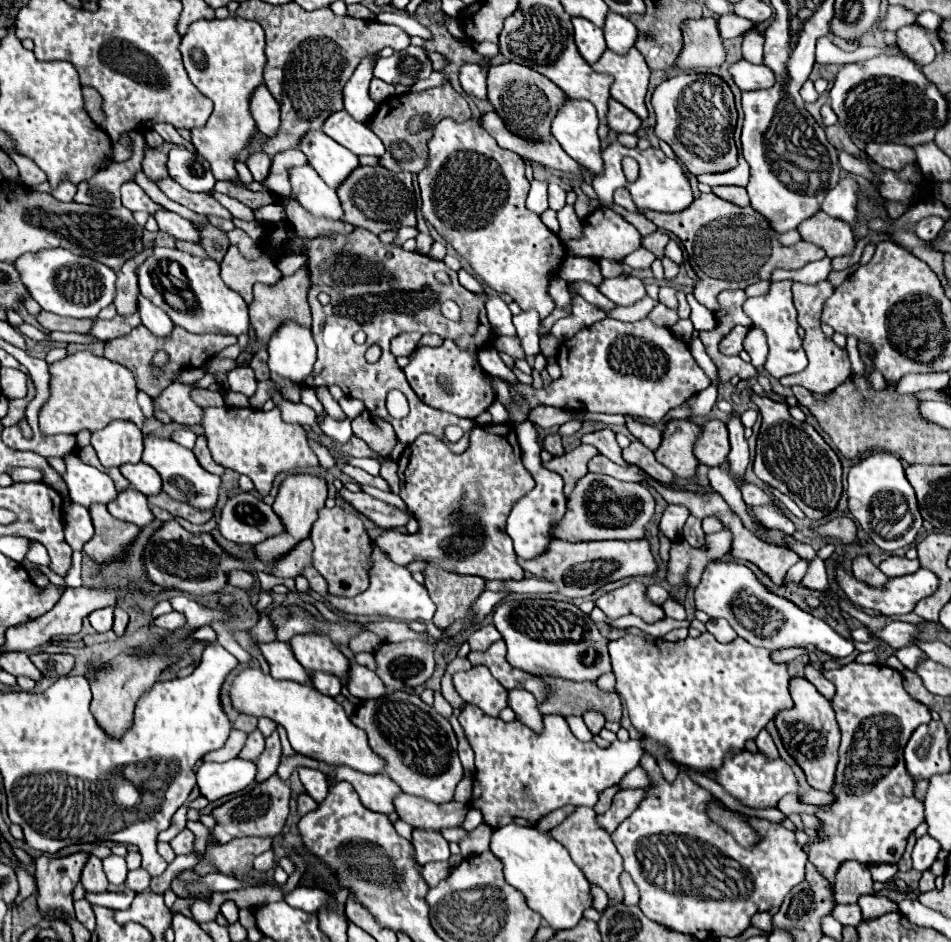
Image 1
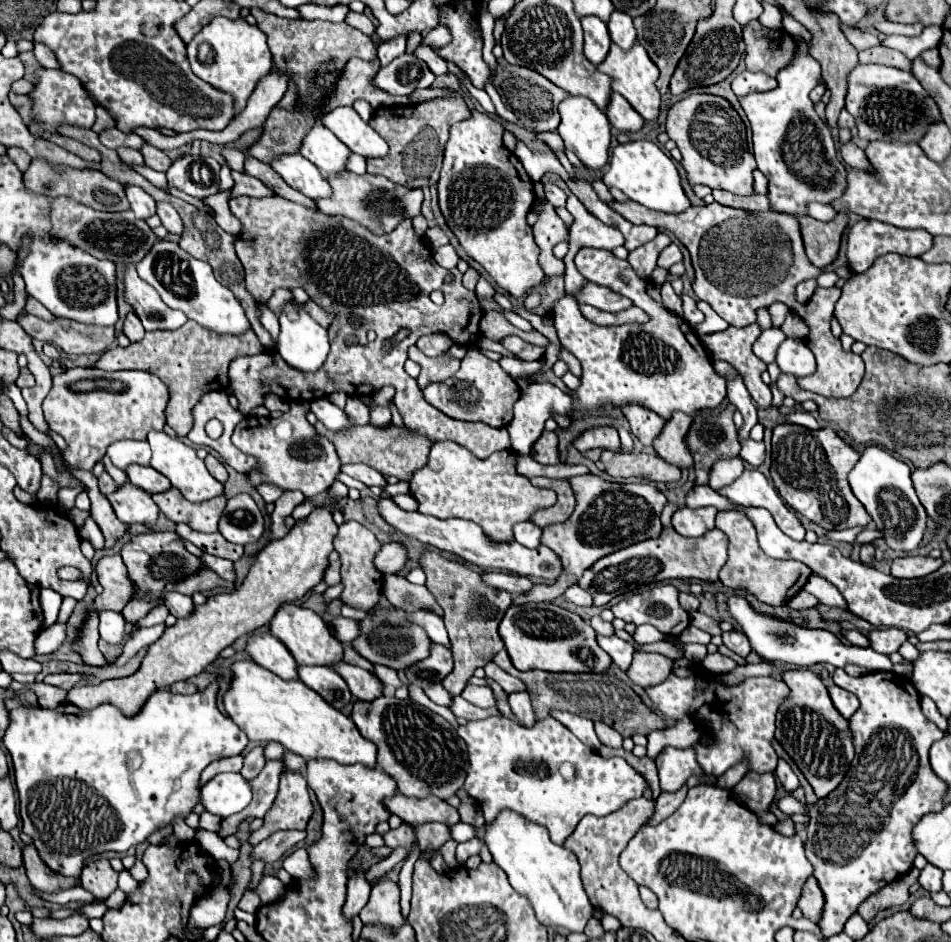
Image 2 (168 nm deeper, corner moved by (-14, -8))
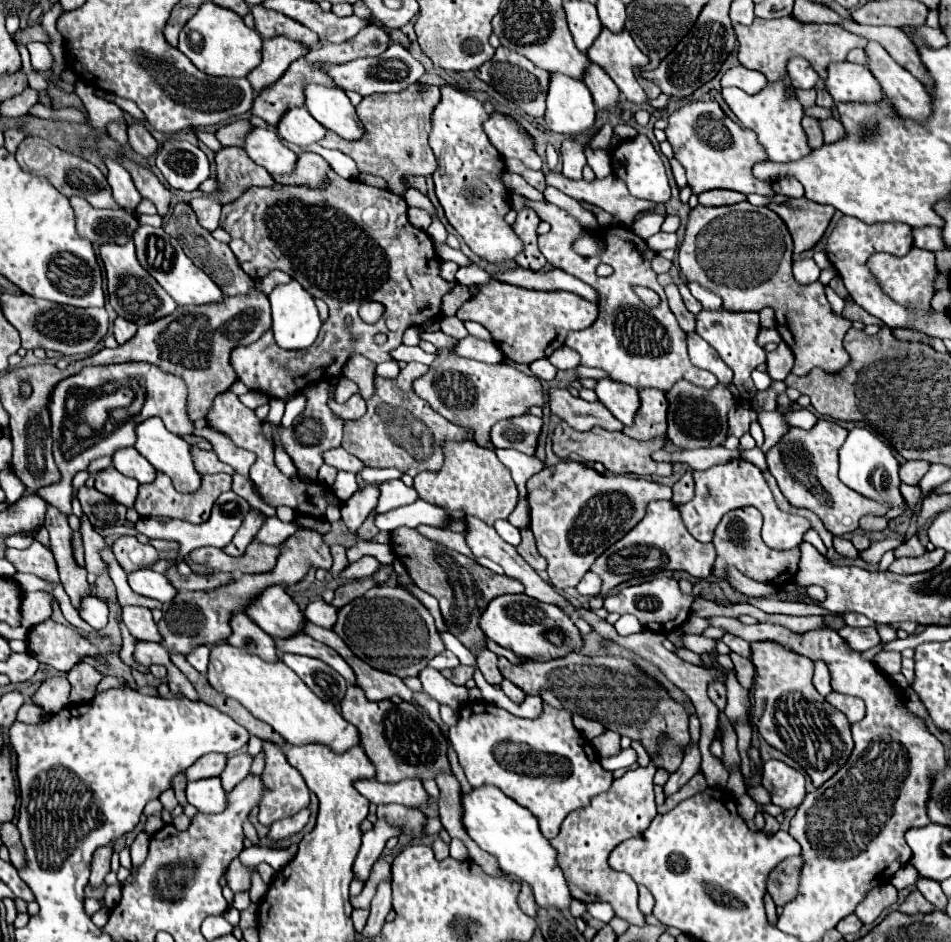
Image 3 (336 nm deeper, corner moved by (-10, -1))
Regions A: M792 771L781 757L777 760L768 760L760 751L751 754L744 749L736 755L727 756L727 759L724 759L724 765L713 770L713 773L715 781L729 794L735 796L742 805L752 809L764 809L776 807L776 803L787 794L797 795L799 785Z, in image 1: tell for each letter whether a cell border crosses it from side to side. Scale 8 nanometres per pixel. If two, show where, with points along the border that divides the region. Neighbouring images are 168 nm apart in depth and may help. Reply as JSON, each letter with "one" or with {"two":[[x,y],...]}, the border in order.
{"A":"one"}

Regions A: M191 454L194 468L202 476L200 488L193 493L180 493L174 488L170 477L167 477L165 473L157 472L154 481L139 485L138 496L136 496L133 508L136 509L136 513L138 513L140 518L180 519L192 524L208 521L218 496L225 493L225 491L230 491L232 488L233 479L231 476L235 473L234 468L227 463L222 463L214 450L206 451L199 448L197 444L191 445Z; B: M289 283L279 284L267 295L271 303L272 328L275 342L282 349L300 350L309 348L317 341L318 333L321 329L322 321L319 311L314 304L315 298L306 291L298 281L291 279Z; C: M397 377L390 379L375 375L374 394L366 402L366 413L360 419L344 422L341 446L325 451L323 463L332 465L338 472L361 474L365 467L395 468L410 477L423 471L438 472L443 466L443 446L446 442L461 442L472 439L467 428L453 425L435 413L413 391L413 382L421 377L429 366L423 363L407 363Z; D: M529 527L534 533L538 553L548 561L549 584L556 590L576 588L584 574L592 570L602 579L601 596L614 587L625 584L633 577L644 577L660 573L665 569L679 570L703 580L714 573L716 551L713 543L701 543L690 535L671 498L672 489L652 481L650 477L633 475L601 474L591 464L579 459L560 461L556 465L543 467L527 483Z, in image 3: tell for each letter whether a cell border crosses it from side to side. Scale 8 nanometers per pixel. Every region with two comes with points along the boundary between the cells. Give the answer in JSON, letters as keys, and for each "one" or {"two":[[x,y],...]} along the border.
{"A":{"two":[[231,475],[226,472],[218,472],[207,473],[202,476]]},"B":"one","C":{"two":[[341,446],[353,454],[365,466]]},"D":{"two":[[670,500],[652,500],[645,507],[641,519],[614,542],[591,565],[591,569]]}}

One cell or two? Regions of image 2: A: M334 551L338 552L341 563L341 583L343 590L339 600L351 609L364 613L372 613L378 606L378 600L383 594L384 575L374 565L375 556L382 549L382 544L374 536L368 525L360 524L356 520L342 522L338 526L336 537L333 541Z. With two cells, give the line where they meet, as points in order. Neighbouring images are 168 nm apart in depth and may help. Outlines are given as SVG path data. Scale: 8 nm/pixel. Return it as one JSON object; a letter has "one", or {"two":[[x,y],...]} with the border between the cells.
{"A":"one"}

